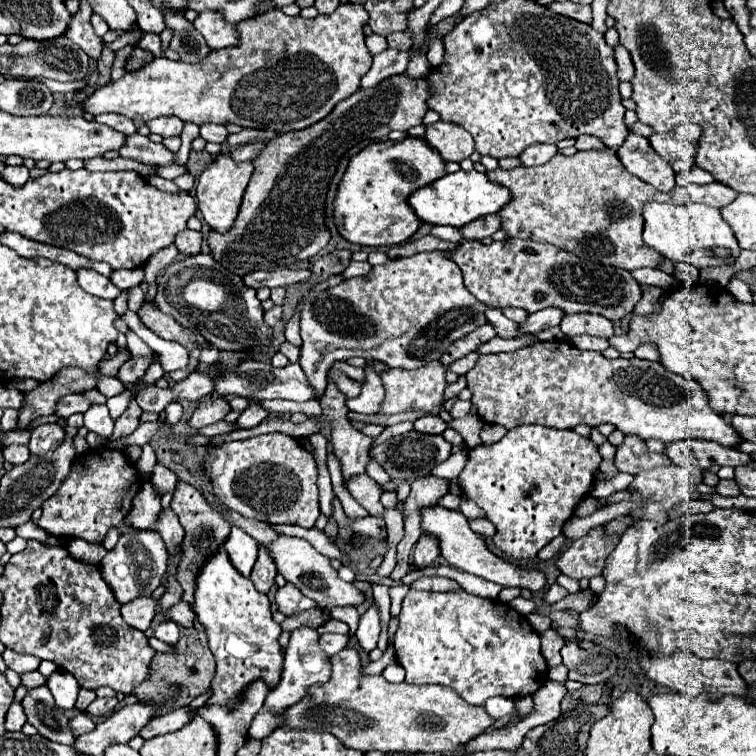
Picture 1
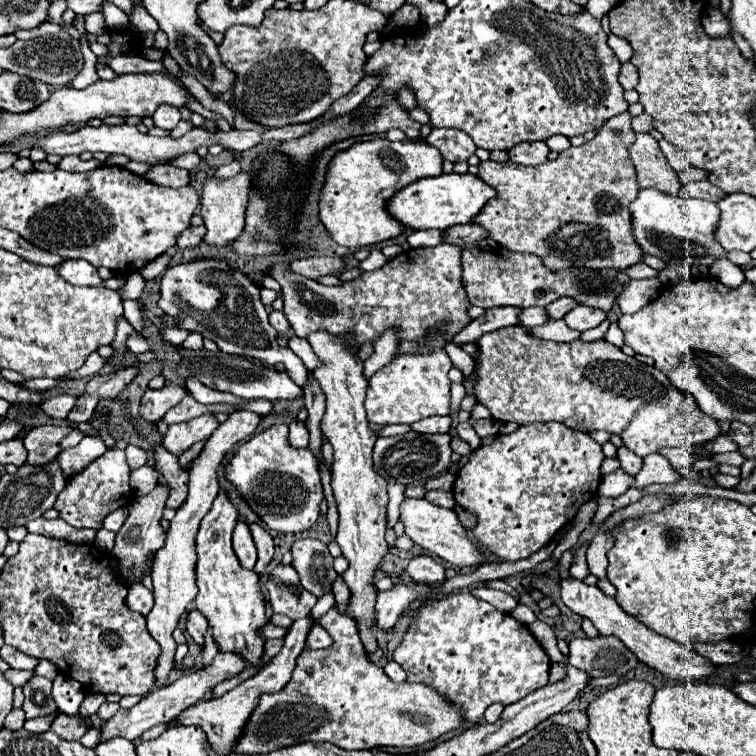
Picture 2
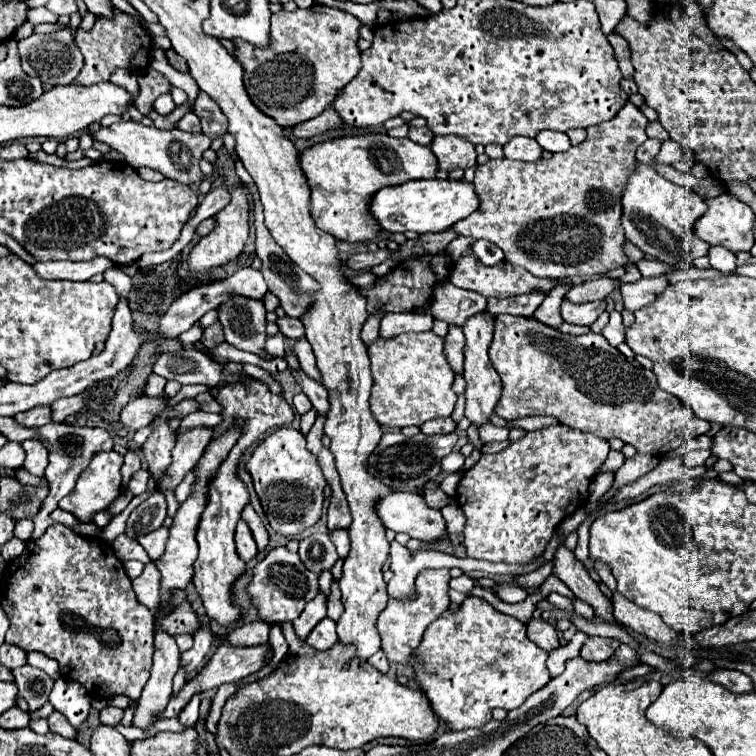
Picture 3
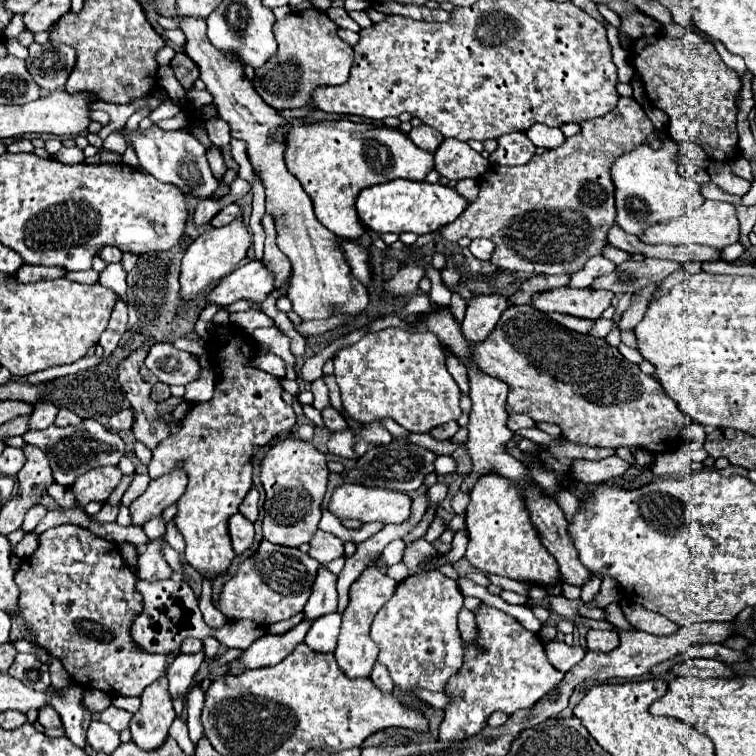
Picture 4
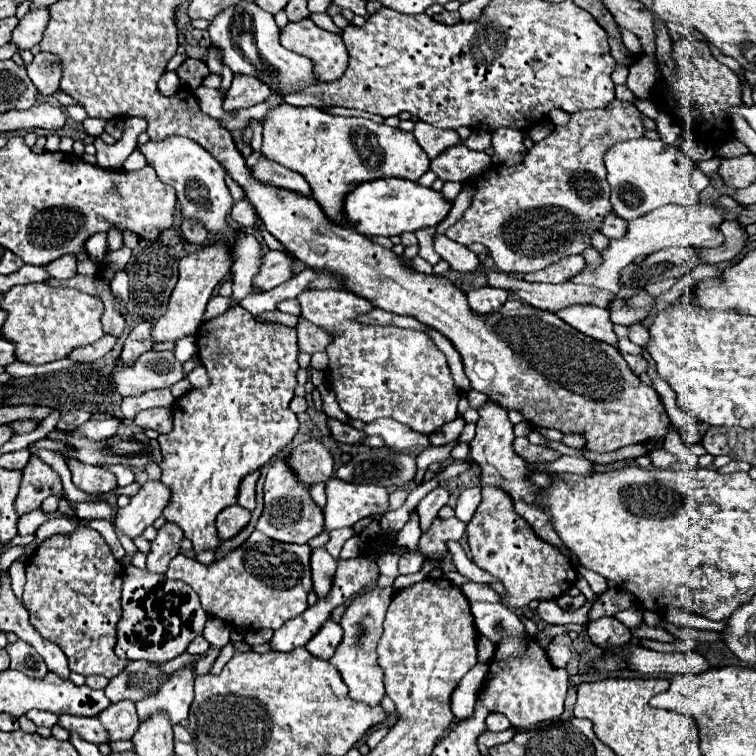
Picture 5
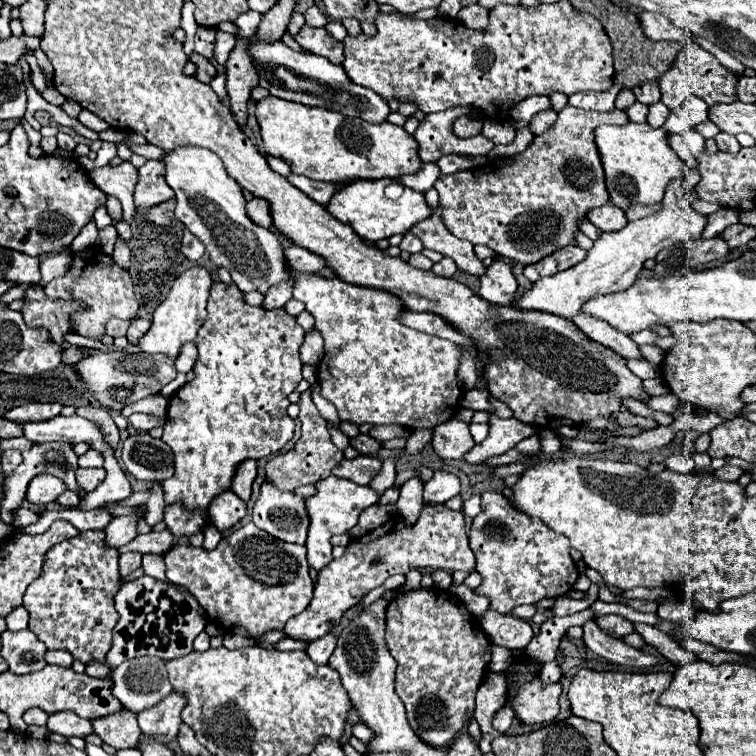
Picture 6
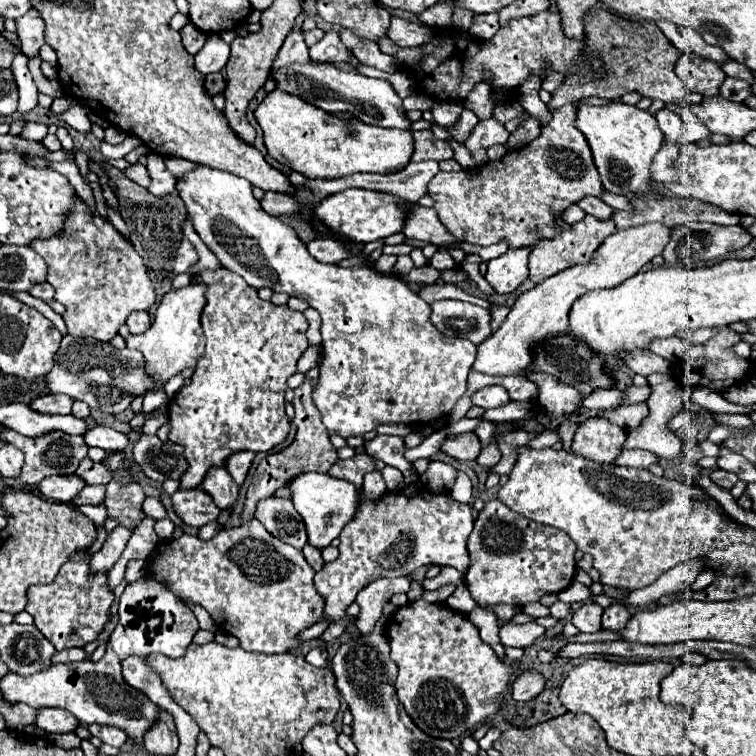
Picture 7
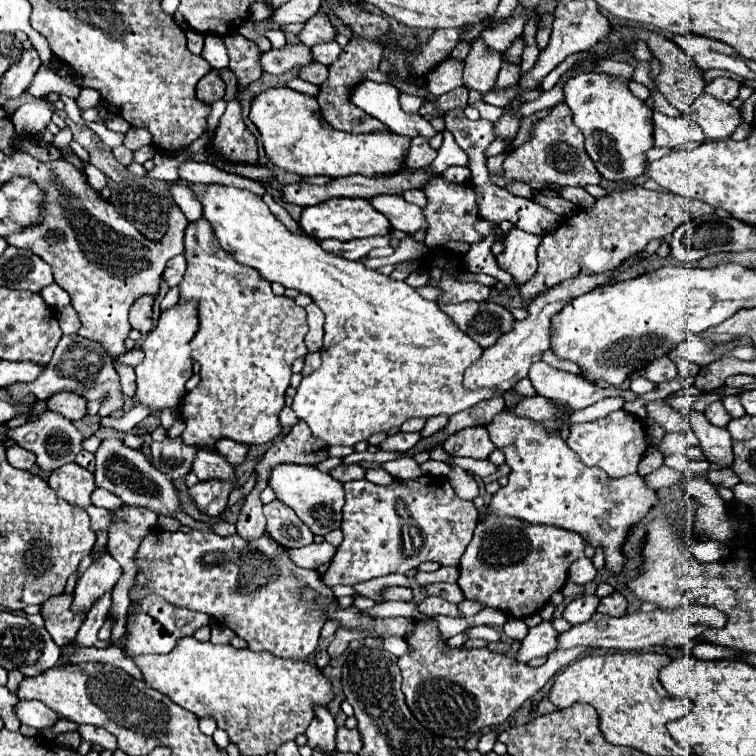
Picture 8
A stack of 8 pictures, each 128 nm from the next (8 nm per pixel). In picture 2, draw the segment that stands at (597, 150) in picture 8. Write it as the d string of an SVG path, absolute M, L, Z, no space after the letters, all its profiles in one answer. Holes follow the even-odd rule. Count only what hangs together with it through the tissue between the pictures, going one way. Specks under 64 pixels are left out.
M640 188L638 198L630 202L632 232L636 244L652 256L662 258L668 264L680 266L710 266L716 258L724 256L724 248L714 240L714 228L718 222L718 206L708 200L668 196L656 188Z

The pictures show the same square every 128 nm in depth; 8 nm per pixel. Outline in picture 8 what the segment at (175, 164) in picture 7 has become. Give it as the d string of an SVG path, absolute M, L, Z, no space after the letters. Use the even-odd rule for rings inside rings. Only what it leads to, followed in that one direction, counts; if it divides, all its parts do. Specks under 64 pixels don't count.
M184 162L180 166L180 180L186 182L204 182L204 184L226 184L226 186L236 186L236 188L250 188L250 192L254 192L256 196L264 196L266 190L260 182L256 180L248 180L244 176L236 176L224 170L214 168L212 164L206 162Z

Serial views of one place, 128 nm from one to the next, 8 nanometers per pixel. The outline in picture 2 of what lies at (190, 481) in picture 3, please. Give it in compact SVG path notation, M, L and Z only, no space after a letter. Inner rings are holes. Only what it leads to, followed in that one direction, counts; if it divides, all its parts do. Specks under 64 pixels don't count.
M206 440L192 445L186 452L184 452L178 459L182 468L185 468L189 463L202 451Z

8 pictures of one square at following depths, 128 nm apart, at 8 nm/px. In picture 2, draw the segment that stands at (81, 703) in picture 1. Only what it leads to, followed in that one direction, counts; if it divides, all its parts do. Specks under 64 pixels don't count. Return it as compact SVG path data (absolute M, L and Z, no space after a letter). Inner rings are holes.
M88 694L86 698L84 698L84 702L82 702L82 710L80 710L80 714L82 716L92 716L92 714L96 714L98 712L98 708L102 706L106 702L106 696L104 694Z

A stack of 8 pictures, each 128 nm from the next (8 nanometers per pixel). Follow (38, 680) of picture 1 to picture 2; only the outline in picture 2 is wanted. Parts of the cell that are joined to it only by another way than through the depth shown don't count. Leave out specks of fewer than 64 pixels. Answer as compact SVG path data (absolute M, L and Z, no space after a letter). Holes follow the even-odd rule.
M8 670L8 672L4 672L4 676L6 676L6 680L12 684L12 686L24 686L28 680L30 680L30 676L32 676L34 672L24 672L24 670Z

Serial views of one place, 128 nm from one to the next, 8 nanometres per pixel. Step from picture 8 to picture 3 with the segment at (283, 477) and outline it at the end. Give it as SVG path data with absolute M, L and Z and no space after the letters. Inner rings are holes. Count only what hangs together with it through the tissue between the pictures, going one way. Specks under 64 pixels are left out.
M394 490L374 504L374 512L388 530L406 532L424 542L446 536L446 524L440 510L426 506L416 492ZM318 592L318 596L314 600L310 600L304 608L304 612L292 622L294 630L300 638L306 638L310 634L310 630L322 620L326 618L326 604L328 604L328 596L324 596L324 592Z

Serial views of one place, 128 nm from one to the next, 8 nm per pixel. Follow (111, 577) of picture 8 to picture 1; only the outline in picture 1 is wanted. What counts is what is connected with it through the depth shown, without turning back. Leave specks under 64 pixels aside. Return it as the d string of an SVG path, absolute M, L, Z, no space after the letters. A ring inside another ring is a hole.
M212 396L212 398L200 402L200 406L196 408L196 412L194 412L192 418L188 420L188 428L190 428L192 434L198 434L200 428L220 422L228 412L230 412L228 402L226 402L224 398Z

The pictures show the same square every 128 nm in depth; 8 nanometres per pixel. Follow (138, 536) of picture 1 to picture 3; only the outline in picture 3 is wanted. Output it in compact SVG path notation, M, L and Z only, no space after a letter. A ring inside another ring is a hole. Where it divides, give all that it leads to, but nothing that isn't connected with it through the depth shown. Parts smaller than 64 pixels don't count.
M154 492L130 514L126 522L126 534L136 540L138 536L160 528L164 518L166 518L166 500L162 500L160 492Z

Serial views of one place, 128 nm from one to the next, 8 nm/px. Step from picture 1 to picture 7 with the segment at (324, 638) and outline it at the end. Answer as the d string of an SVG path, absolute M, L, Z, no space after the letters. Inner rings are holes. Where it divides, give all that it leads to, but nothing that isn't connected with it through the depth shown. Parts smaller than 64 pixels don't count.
M314 648L306 654L306 660L312 664L312 666L318 666L318 668L324 668L328 666L328 652L326 648Z

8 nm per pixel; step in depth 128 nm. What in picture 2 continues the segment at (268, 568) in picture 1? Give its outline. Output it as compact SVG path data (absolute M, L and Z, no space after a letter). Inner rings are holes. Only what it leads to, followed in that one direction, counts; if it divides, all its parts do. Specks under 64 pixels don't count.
M250 524L250 530L252 530L252 536L254 536L254 544L256 544L256 548L258 548L258 562L256 562L256 568L254 568L254 572L256 574L262 574L264 572L264 568L266 568L266 564L272 560L272 556L274 556L274 540L272 540L272 536L270 536L270 532L266 532L262 526L258 526L258 524Z

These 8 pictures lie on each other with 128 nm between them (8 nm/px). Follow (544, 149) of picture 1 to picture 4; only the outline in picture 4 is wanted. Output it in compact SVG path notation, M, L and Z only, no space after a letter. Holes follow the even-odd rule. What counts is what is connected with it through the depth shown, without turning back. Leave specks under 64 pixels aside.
M504 134L500 136L498 148L490 154L490 164L494 166L520 166L530 162L536 146L526 138L526 134Z

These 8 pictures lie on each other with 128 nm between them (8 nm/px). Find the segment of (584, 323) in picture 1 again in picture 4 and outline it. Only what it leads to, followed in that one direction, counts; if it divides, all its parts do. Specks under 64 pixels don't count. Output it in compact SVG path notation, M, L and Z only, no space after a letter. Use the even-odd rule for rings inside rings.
M560 286L532 296L532 306L542 312L562 312L594 320L600 318L602 312L612 304L612 298L614 294L608 290Z

